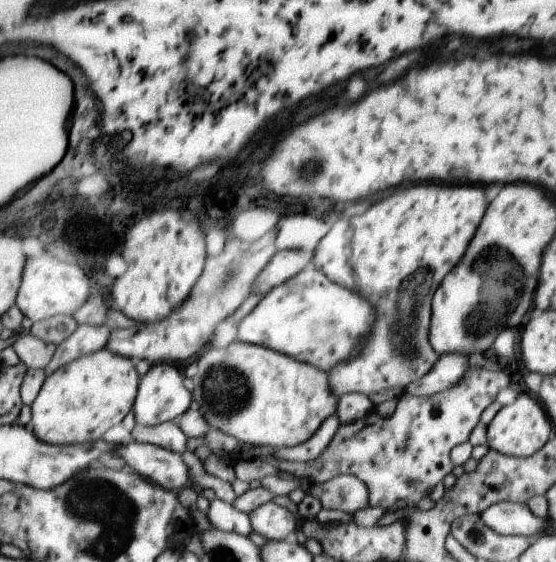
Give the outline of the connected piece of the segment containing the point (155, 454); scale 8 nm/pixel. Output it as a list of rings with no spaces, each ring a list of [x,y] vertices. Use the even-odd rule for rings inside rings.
[[[133,441],[117,445],[117,450],[113,452],[125,461],[127,469],[160,486],[181,491],[186,485],[193,484],[193,477],[182,455],[164,447]]]

